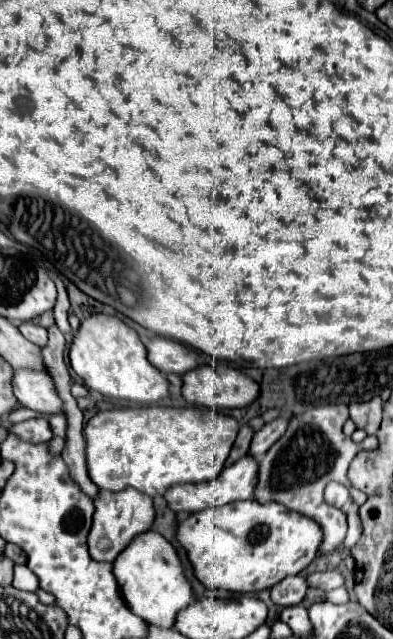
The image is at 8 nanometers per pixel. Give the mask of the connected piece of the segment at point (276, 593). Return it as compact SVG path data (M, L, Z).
M287 576L271 588L271 600L279 606L295 606L305 598L307 582L303 576Z

